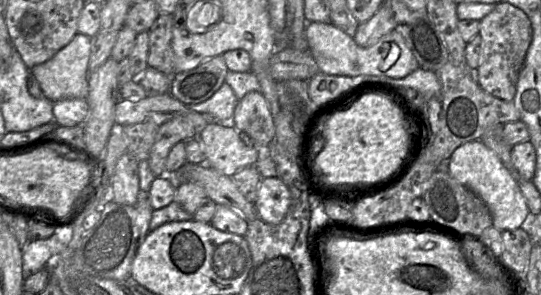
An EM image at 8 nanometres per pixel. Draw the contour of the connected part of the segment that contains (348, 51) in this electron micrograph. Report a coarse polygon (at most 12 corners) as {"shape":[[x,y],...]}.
{"shape":[[332,23],[306,26],[320,72],[404,78],[419,65],[392,30],[359,46]]}

